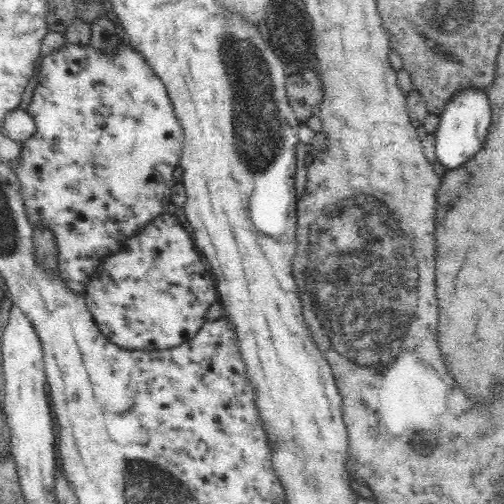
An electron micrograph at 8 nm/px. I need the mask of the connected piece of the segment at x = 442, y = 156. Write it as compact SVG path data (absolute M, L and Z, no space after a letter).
M468 87L458 91L446 103L435 132L437 160L448 169L461 170L462 165L472 158L487 141L491 125L490 101L486 90Z

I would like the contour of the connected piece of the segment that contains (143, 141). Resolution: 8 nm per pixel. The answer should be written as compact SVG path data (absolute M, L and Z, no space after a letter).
M66 41L60 49L52 51L41 60L37 78L38 82L33 91L31 103L27 108L35 123L35 133L28 140L20 142L19 159L12 164L12 167L18 181L20 181L20 193L22 193L22 199L24 199L24 208L26 209L26 215L28 215L28 221L32 225L32 230L38 225L42 225L48 227L54 233L54 239L56 239L56 246L58 247L57 268L60 277L64 279L64 283L72 291L85 296L88 281L96 272L100 259L118 250L118 247L133 234L136 234L138 229L168 210L167 206L171 203L172 188L177 183L174 179L174 170L179 165L184 135L182 135L182 127L176 119L172 101L164 83L156 76L152 67L148 65L144 55L140 51L136 51L132 45L128 46L126 42L120 42L117 51L104 53L104 51L96 50L96 47L91 44L79 46Z

